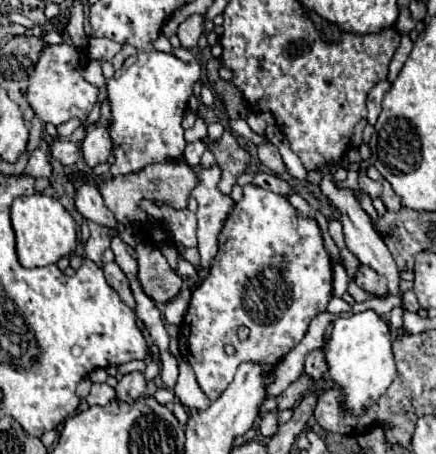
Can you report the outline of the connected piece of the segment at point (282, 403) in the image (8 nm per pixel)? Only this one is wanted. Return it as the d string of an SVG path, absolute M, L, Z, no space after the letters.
M301 375L295 383L291 383L279 397L277 397L277 411L283 411L283 409L291 409L295 405L295 401L299 399L299 395L309 389L309 385L313 383L313 379L309 379L307 375Z

